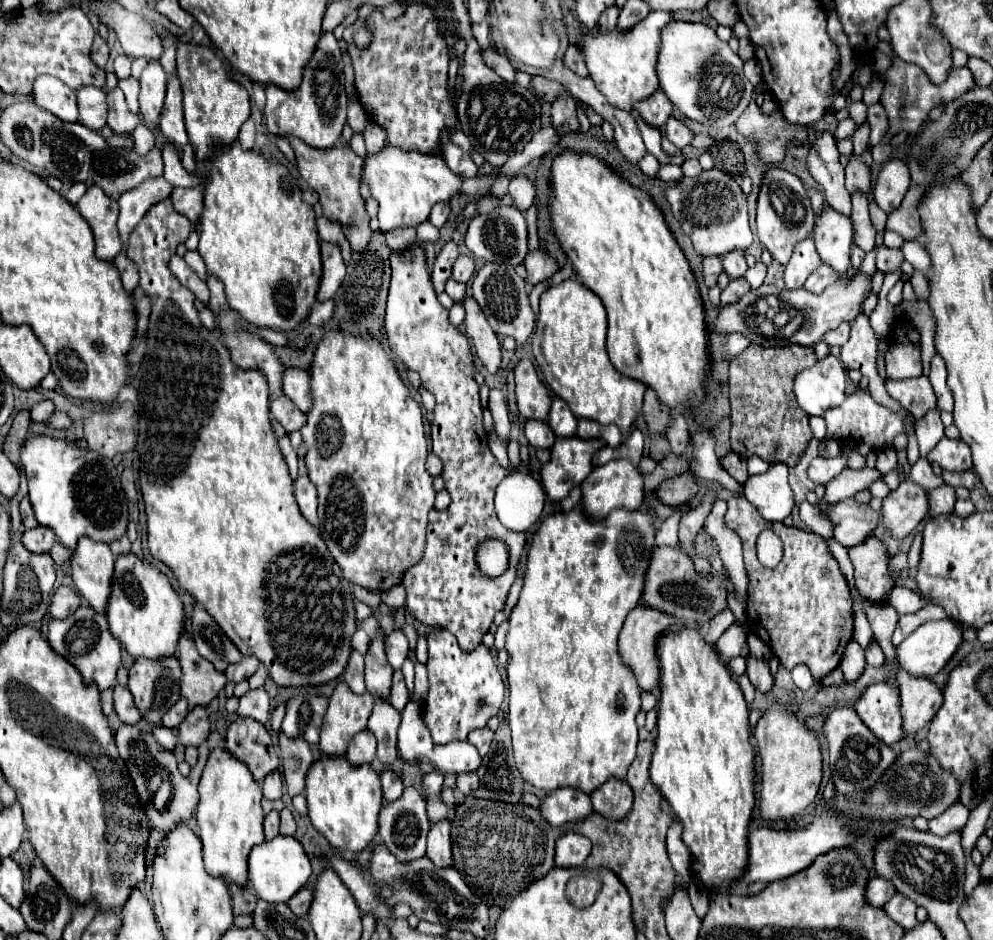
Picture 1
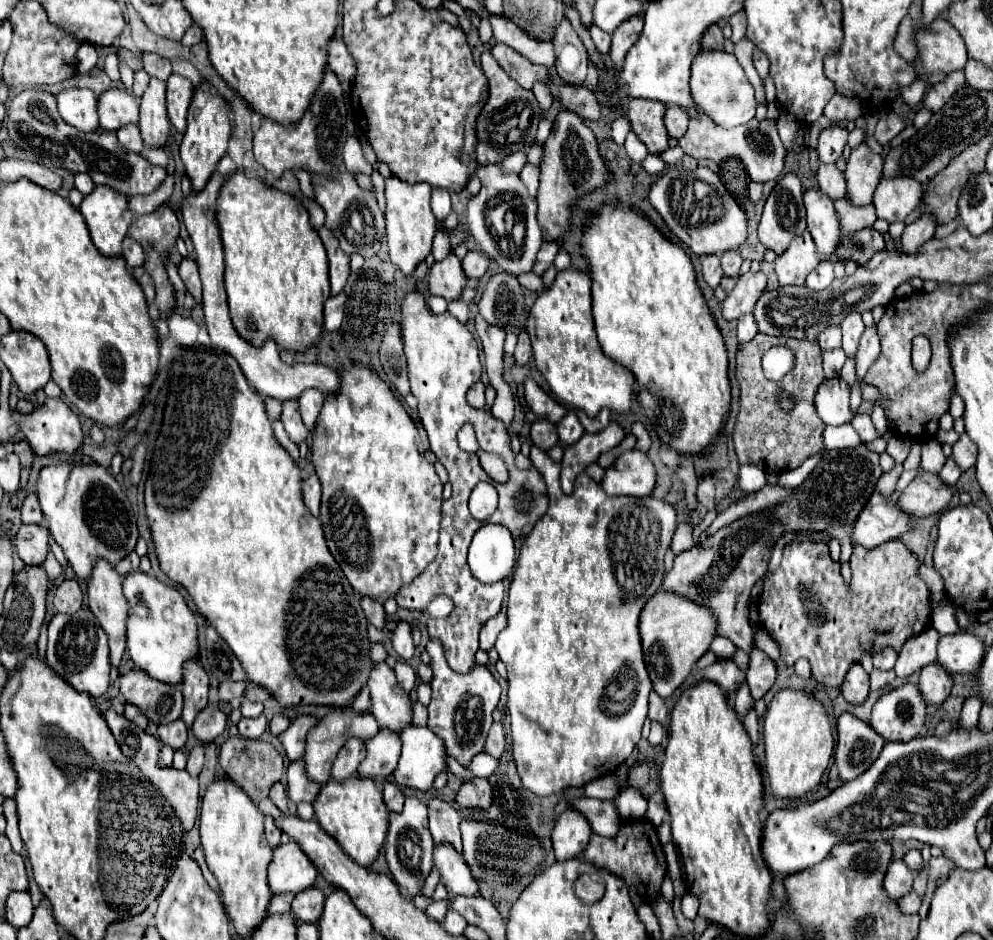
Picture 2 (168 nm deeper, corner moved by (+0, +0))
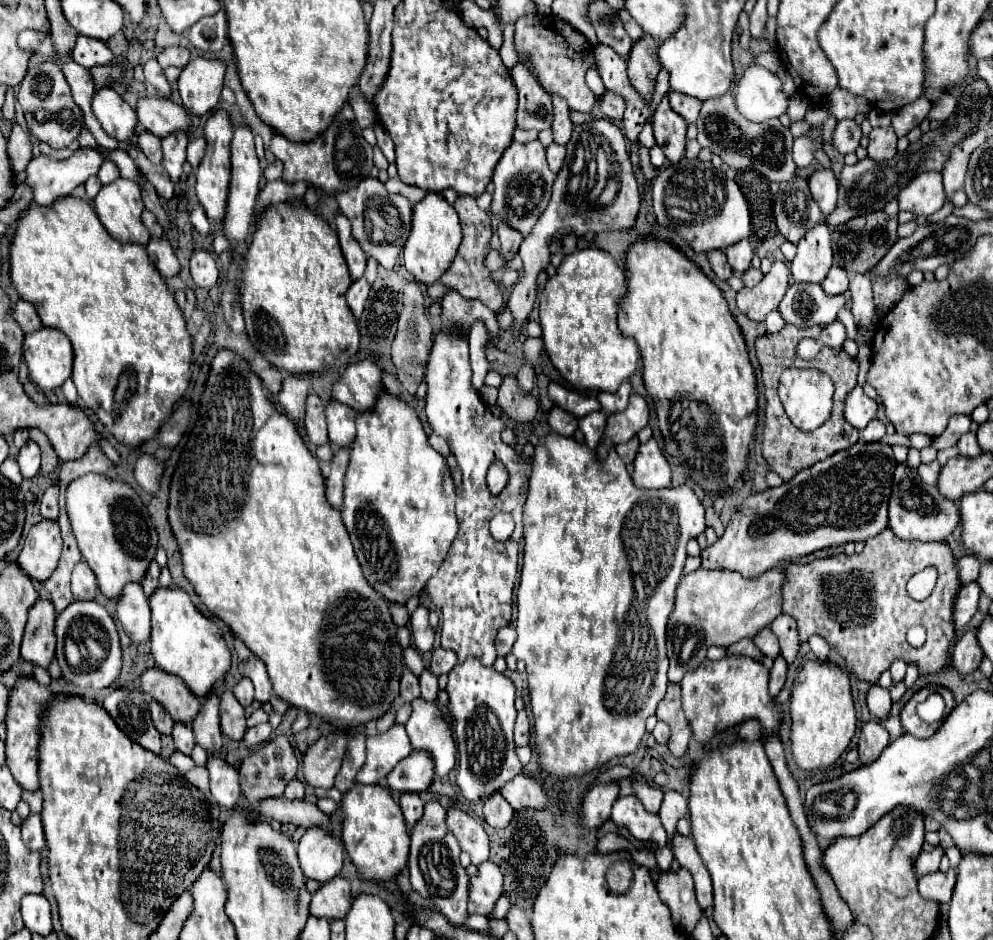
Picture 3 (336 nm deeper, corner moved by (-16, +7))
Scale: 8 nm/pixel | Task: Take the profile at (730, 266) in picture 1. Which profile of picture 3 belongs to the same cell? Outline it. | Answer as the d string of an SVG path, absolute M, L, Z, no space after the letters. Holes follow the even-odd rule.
M740 240L740 242L732 244L730 248L726 248L726 256L728 256L732 270L736 274L742 274L750 268L750 260L752 260L754 252L752 252L752 246L748 240Z

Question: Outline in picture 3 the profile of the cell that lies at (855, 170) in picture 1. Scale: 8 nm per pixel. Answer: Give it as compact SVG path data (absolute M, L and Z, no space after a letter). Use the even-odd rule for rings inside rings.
M888 126L888 128L872 128L870 132L870 144L868 144L868 156L876 162L884 162L884 160L890 160L894 154L896 154L896 134L894 130Z

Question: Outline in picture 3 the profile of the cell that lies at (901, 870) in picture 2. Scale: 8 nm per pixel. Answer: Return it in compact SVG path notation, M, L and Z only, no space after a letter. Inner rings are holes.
M936 846L934 852L930 852L930 854L928 852L920 852L918 858L916 858L916 862L914 862L914 868L912 868L914 874L916 874L916 878L936 872L942 854L944 854L944 848L942 846Z

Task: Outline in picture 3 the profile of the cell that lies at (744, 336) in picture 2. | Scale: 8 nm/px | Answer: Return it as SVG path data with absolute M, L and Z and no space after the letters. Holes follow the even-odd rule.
M772 312L772 314L768 314L768 318L764 320L764 324L766 324L766 332L778 332L778 330L784 328L786 322L782 320L782 316L778 312Z

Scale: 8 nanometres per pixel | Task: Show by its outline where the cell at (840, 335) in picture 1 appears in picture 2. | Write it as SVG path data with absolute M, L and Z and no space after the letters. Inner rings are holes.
M834 325L828 327L828 329L824 329L824 331L818 335L818 345L822 347L822 351L840 347L840 329L834 327Z

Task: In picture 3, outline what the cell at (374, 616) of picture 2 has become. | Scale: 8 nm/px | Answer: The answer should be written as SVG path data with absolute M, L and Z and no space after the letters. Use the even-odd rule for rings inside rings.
M386 602L388 604L388 608L390 608L390 614L392 614L392 618L394 618L394 624L396 626L404 626L406 622L408 622L408 612L406 612L406 608L402 606L402 604L396 604L396 602Z

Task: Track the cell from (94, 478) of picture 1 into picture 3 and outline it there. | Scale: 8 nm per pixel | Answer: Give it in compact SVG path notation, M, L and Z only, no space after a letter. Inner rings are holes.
M86 474L70 482L66 490L66 512L78 548L86 564L96 574L104 596L118 598L124 584L140 582L158 548L158 534L144 500L136 490L120 480L102 474Z

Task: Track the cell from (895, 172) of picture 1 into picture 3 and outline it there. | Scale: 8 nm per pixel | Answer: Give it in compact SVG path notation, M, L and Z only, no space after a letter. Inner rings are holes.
M924 172L912 178L898 194L900 210L928 216L944 206L944 186L940 172Z

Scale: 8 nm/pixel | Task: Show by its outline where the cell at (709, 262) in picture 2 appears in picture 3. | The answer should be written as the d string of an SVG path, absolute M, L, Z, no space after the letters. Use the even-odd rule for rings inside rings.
M720 250L708 252L708 260L710 260L710 266L712 266L712 270L718 278L728 280L732 276L732 268L728 266L728 260L724 258L724 252L720 252Z

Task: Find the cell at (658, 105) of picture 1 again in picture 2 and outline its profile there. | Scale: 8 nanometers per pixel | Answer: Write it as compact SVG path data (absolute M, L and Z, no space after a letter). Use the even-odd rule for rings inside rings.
M630 99L626 115L632 131L646 145L648 153L660 155L668 149L668 133L664 127L664 105L650 99Z

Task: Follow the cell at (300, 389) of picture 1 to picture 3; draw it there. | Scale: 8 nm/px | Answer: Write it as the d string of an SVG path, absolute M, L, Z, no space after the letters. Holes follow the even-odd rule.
M330 400L326 406L330 442L334 442L338 446L348 446L356 436L354 418L356 418L356 410L352 410L350 406L344 406L342 402Z

